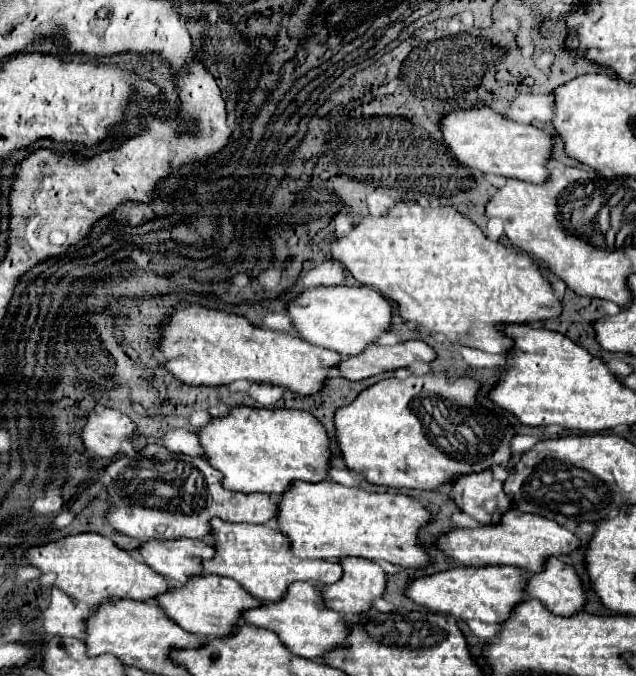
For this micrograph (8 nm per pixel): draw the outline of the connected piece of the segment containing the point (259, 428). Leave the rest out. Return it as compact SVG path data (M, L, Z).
M234 406L228 414L200 426L196 434L206 462L222 474L222 486L226 490L282 494L292 480L320 482L328 478L328 436L310 412Z

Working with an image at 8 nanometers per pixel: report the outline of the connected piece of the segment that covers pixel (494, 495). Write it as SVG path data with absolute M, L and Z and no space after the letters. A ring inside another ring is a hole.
M488 470L460 474L448 486L448 498L458 506L458 510L476 518L480 524L498 522L498 514L512 508L502 482L494 480Z

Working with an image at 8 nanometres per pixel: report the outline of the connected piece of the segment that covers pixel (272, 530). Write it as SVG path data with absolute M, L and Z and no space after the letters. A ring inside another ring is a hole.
M212 518L212 538L214 538L214 558L204 560L202 568L204 574L218 574L218 576L230 576L236 580L248 594L274 602L276 598L282 598L286 592L286 586L296 580L304 582L316 582L316 584L330 584L336 582L342 576L342 568L336 566L336 562L328 560L302 560L290 554L288 540L278 532L276 524L232 524L224 522L222 518Z

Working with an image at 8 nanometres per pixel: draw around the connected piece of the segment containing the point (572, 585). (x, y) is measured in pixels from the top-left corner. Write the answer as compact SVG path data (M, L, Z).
M546 558L540 572L526 576L526 596L540 600L552 614L574 614L584 604L582 582L574 568L562 558Z

